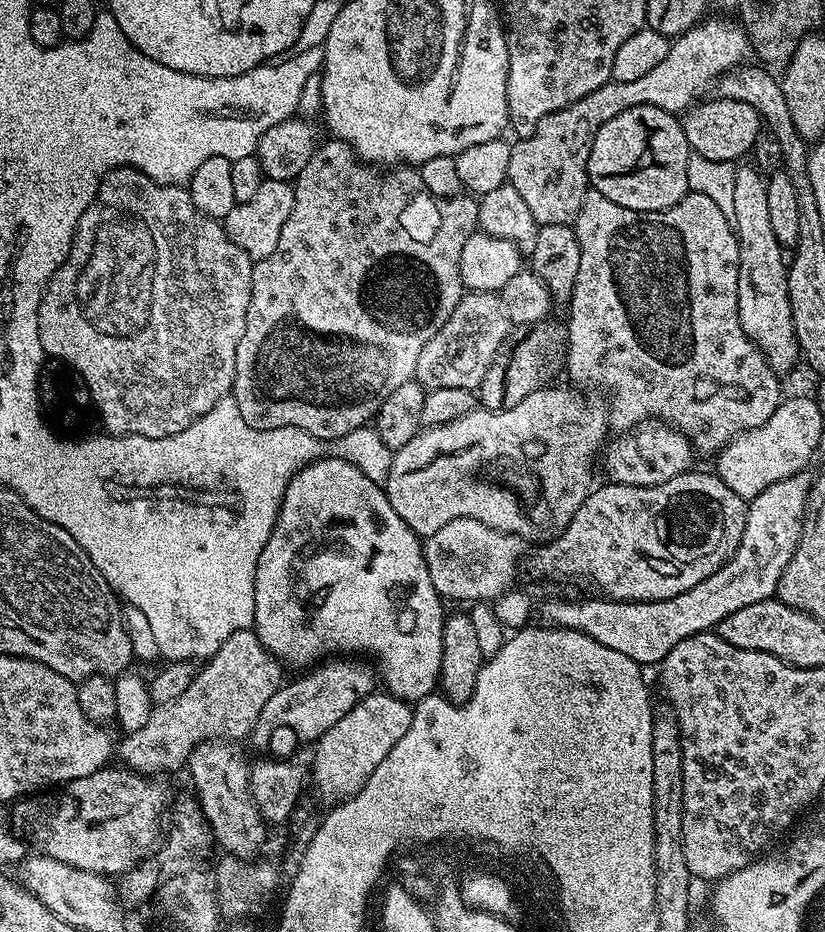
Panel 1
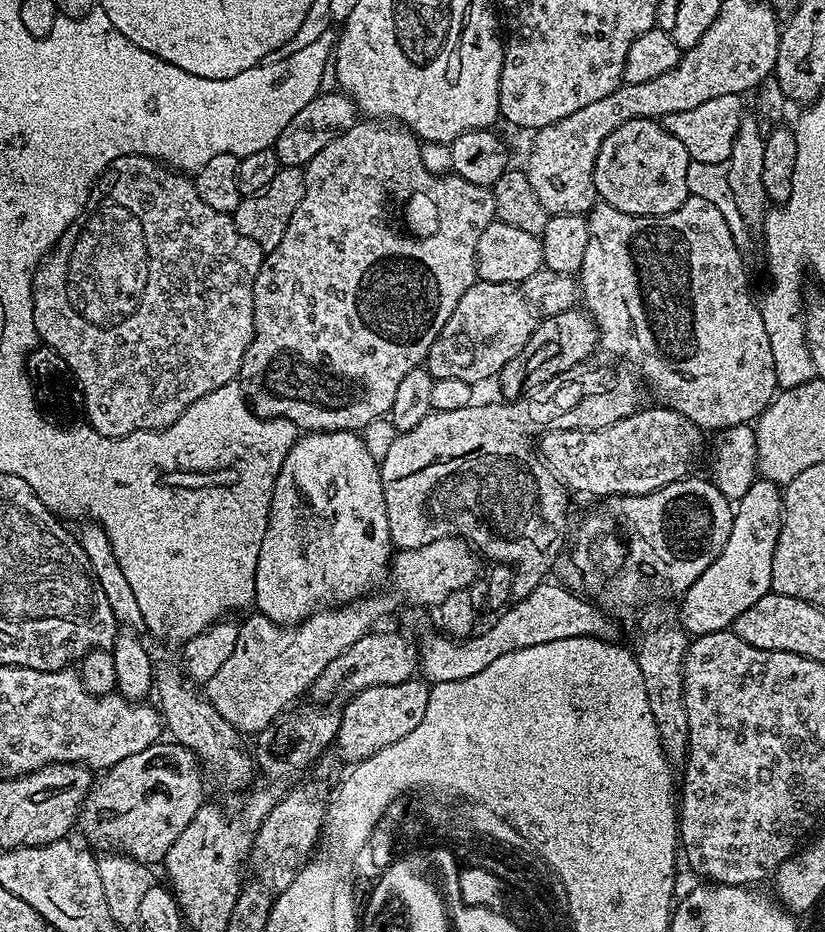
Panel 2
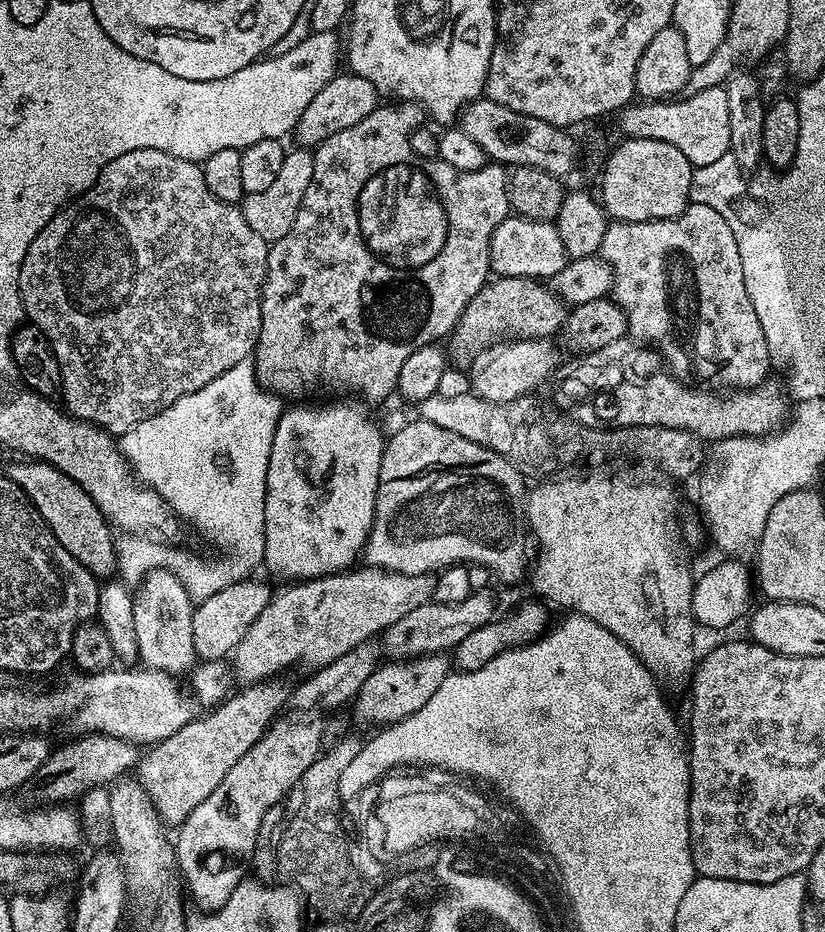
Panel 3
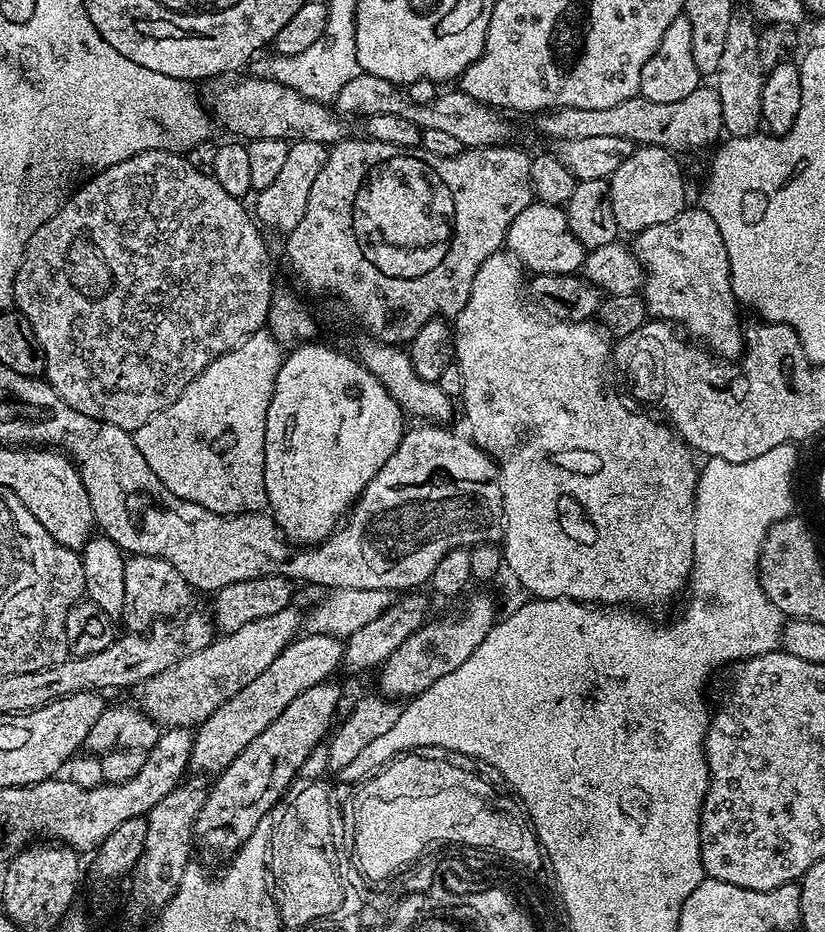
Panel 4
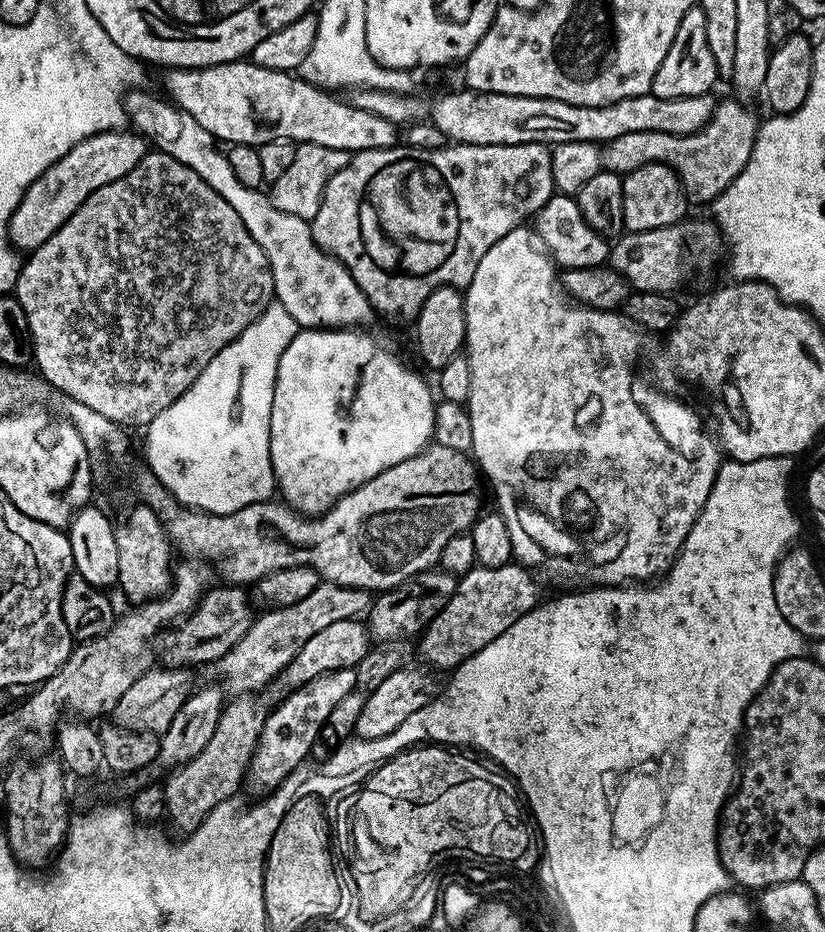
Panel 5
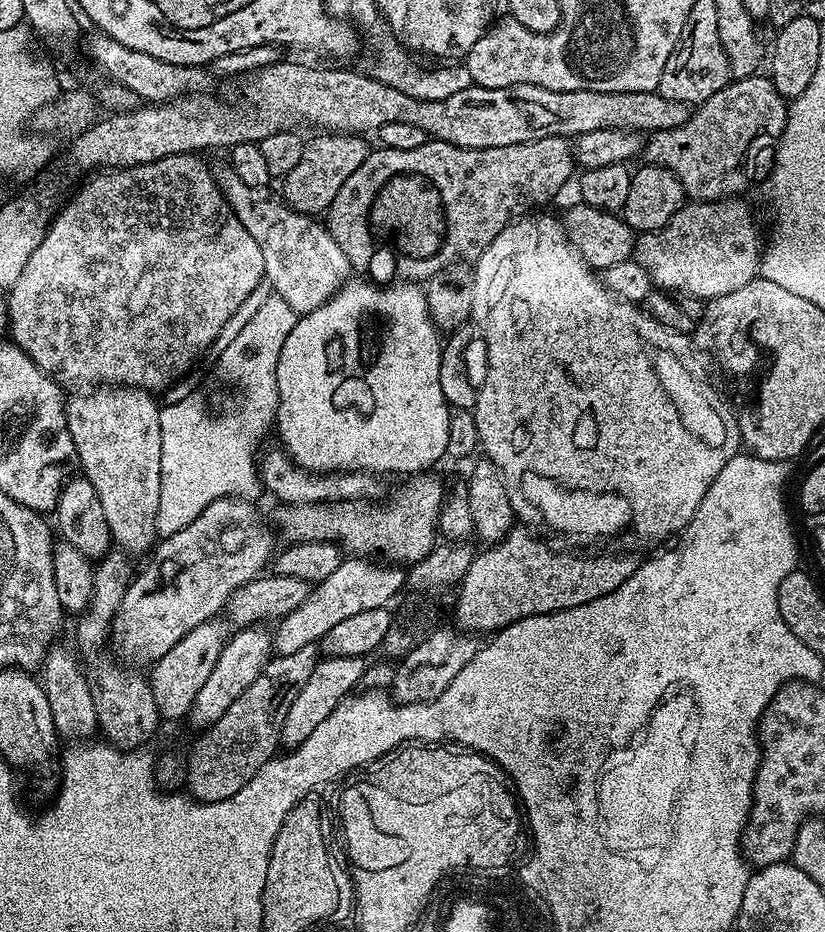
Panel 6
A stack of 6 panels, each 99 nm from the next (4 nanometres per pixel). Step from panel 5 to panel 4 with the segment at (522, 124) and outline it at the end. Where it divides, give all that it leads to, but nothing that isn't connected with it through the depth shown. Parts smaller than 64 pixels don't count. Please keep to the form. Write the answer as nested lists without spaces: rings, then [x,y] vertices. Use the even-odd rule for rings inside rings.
[[[701,86],[687,98],[678,102],[650,102],[642,95],[634,95],[618,106],[606,106],[606,110],[582,110],[552,108],[535,117],[536,128],[552,142],[573,140],[574,138],[595,138],[603,134],[609,138],[626,138],[633,146],[653,144],[667,148],[673,154],[696,152],[708,148],[724,132],[722,122],[722,102],[715,87]]]

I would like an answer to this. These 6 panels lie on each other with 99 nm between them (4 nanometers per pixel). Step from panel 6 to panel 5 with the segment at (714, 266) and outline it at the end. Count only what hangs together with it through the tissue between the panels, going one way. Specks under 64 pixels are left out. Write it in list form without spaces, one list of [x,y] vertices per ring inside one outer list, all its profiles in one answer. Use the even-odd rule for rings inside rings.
[[[708,218],[690,220],[658,230],[625,231],[611,245],[611,268],[625,276],[635,291],[675,293],[675,288],[687,278],[691,268],[698,268],[703,263],[712,264],[722,256],[722,237],[715,223]]]

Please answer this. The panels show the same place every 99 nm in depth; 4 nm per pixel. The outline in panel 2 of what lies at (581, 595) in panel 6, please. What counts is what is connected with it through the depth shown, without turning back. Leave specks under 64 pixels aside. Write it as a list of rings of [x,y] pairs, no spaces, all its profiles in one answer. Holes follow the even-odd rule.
[[[413,678],[394,686],[370,686],[370,690],[357,692],[345,703],[348,705],[343,705],[334,741],[343,759],[359,762],[378,754],[378,750],[390,746],[390,742],[406,738],[406,734],[410,734],[410,730],[414,730],[426,715],[429,691],[429,685],[423,679]]]

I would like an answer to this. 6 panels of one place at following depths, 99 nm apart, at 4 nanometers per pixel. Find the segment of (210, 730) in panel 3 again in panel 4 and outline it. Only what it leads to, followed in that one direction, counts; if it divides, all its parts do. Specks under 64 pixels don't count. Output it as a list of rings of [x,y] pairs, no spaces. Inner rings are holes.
[[[304,634],[292,641],[288,647],[266,666],[250,686],[244,686],[234,698],[222,702],[214,714],[207,716],[200,725],[195,729],[192,738],[192,763],[191,771],[200,772],[205,768],[208,772],[219,774],[298,698],[310,686],[318,686],[325,683],[344,663],[345,641],[338,636],[327,636],[326,634]],[[304,636],[304,637],[303,637]]]

